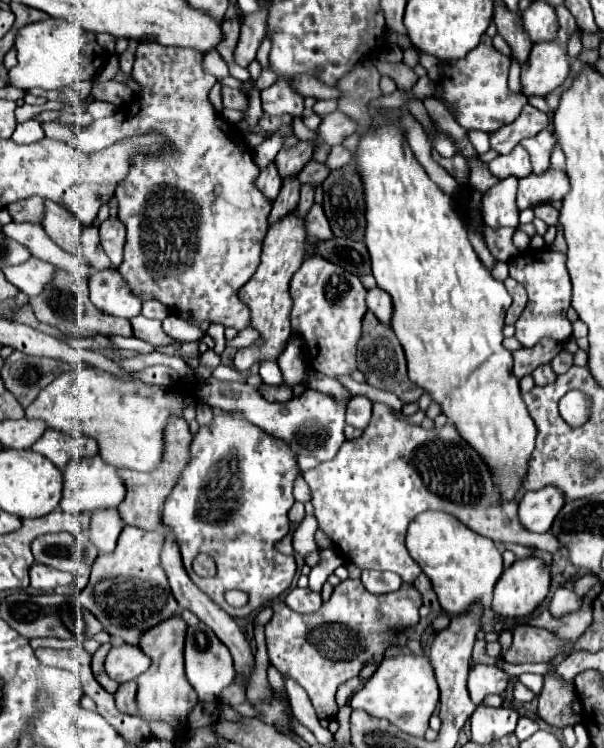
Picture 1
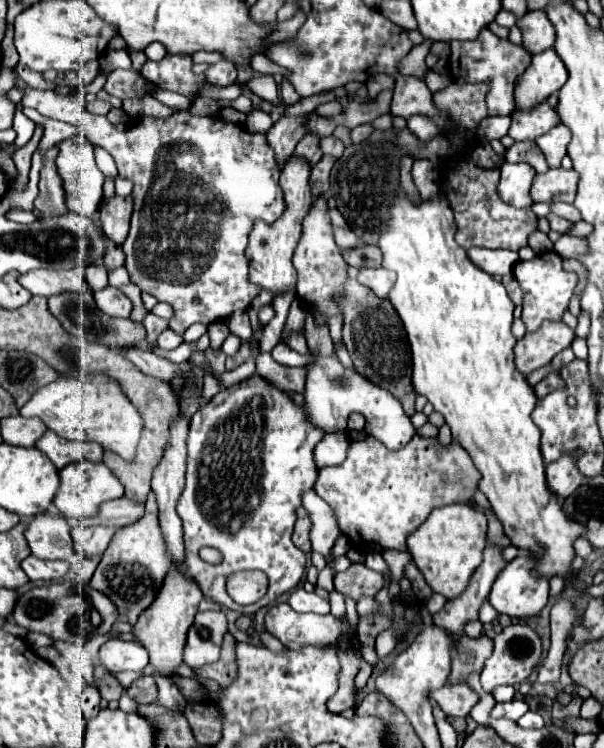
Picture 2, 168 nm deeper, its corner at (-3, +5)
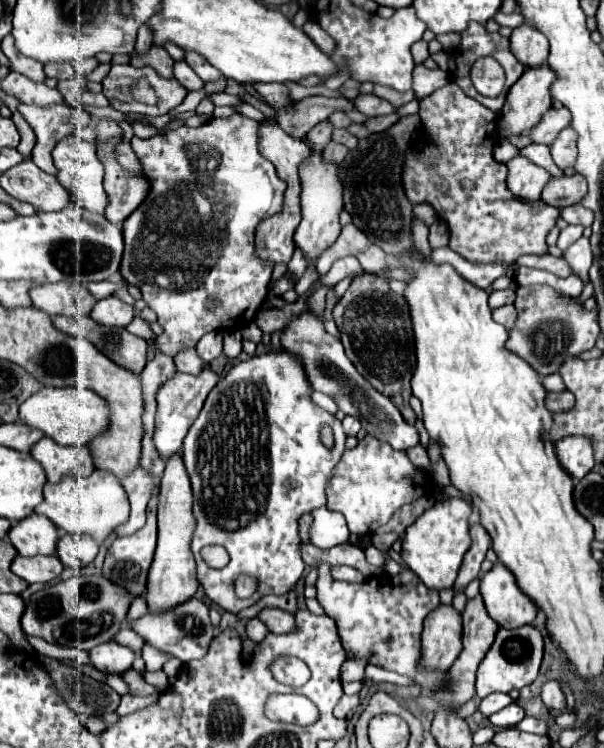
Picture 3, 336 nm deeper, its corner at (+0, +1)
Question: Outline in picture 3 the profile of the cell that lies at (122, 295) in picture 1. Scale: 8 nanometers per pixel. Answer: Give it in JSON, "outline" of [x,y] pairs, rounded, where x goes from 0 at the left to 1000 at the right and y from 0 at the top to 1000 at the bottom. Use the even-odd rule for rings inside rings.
{"outline":[[[177,397],[161,402],[161,408],[151,416],[154,429],[180,437],[210,437],[214,429],[220,429],[220,424],[224,424],[220,410],[194,397]]]}

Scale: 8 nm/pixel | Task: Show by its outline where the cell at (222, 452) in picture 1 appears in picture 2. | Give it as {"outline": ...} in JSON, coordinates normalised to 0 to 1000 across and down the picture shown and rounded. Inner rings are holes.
{"outline":[[[427,501],[377,520],[368,520],[318,555],[308,590],[308,651],[295,667],[291,680],[305,699],[311,769],[331,782],[341,798],[401,822],[417,822],[493,782],[507,761],[507,745],[483,726],[480,718],[490,697],[490,680],[497,678],[497,659],[517,651],[526,635],[517,603],[533,584],[536,579],[507,563],[500,547],[487,541],[470,523],[450,517]],[[331,731],[358,731],[368,739],[368,753],[348,755],[328,747]],[[417,761],[437,763],[444,769],[447,785],[440,798],[434,798],[427,806],[404,811],[387,806],[374,793],[374,774],[384,766]]]}

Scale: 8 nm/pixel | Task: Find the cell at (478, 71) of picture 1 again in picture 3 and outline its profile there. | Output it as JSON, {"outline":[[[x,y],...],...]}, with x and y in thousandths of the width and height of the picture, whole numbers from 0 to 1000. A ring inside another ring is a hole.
{"outline":[[[776,33],[776,39],[770,39],[770,44],[763,44],[763,57],[760,57],[760,63],[753,66],[753,82],[757,82],[757,95],[750,98],[750,108],[767,119],[770,127],[790,132],[793,138],[800,138],[803,143],[810,143],[810,146],[820,148],[820,151],[829,148],[829,143],[833,143],[833,138],[836,138],[836,130],[839,130],[839,122],[843,122],[846,114],[863,103],[863,98],[869,95],[869,90],[866,90],[866,87],[853,79],[853,74],[846,71],[846,66],[843,66],[843,52],[839,52],[839,49],[829,49],[826,44],[810,44],[810,41],[803,41],[800,33]],[[800,74],[813,74],[813,76],[820,76],[820,79],[833,87],[833,92],[836,92],[836,98],[839,98],[836,119],[833,119],[833,124],[829,124],[826,130],[820,130],[820,132],[810,132],[810,130],[793,127],[793,124],[783,119],[780,106],[776,106],[776,92],[780,92],[783,82],[786,82],[790,76],[800,76]]]}

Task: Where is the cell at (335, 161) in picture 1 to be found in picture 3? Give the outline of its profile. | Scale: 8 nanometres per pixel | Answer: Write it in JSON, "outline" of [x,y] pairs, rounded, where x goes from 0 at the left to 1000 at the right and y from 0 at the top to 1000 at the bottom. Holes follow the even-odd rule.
{"outline":[[[654,148],[654,151],[647,151],[647,154],[637,154],[637,156],[618,156],[618,159],[611,159],[604,167],[608,167],[608,172],[614,175],[614,178],[624,178],[624,175],[637,175],[637,172],[644,172],[651,164],[657,164],[661,162],[661,151]]]}

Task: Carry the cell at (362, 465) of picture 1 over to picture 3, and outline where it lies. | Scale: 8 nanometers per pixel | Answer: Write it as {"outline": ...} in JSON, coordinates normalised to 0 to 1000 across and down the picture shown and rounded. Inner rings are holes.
{"outline":[[[608,582],[588,600],[575,600],[558,622],[555,638],[541,651],[541,678],[568,686],[581,713],[611,715],[627,702],[637,702],[654,680],[684,672],[697,656],[700,648],[694,648],[694,627],[684,624],[671,603],[654,603],[644,592]]]}

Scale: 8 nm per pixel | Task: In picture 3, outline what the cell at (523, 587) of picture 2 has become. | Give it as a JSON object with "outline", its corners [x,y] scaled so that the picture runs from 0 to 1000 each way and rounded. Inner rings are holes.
{"outline":[[[829,753],[816,755],[816,761],[800,769],[796,795],[810,825],[823,830],[826,838],[856,841],[876,836],[889,822],[882,803],[863,793],[849,766]]]}

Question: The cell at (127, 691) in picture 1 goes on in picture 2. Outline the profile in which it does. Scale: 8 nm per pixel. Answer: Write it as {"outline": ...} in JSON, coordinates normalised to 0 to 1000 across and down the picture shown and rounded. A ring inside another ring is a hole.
{"outline":[[[232,902],[215,918],[212,918],[212,932],[219,932],[225,940],[258,940],[258,910],[248,902]]]}

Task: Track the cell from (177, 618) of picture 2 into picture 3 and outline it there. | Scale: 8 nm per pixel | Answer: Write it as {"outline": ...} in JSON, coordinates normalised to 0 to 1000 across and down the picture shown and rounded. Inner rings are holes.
{"outline":[[[300,606],[283,611],[273,619],[273,630],[263,648],[263,723],[257,734],[257,747],[247,761],[243,774],[243,809],[250,820],[263,820],[270,814],[283,814],[293,806],[310,803],[326,790],[326,766],[323,766],[323,747],[316,739],[316,718],[323,707],[320,680],[320,659],[313,648],[313,635],[306,632],[306,622],[300,616]]]}

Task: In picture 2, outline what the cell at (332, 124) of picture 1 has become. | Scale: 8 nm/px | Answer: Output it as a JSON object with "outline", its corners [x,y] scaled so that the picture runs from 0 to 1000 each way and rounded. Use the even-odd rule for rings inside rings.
{"outline":[[[636,119],[619,138],[573,138],[570,140],[570,159],[566,159],[566,170],[573,172],[586,172],[593,167],[603,164],[616,164],[623,156],[636,154],[646,148],[646,135],[649,135],[649,119]]]}

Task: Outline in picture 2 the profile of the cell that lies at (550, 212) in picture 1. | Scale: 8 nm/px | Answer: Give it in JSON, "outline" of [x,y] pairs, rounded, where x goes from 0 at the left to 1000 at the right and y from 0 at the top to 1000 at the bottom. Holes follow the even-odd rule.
{"outline":[[[914,271],[911,279],[914,279],[917,287],[924,287],[924,290],[944,295],[944,298],[960,295],[960,285],[957,285],[957,279],[954,279],[950,274],[944,274],[944,271]]]}

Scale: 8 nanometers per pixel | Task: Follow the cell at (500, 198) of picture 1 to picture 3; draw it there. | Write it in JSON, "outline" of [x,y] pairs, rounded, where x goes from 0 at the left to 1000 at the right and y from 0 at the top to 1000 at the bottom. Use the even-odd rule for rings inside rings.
{"outline":[[[849,210],[843,218],[843,253],[853,263],[866,269],[889,269],[896,263],[896,253],[906,247],[912,234],[896,226],[892,221],[882,221],[873,210]]]}

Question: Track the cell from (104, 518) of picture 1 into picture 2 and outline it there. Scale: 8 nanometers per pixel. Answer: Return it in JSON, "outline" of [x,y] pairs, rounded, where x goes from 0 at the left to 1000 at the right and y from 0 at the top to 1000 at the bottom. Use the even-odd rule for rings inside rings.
{"outline":[[[126,705],[119,710],[123,718],[123,734],[129,745],[149,745],[149,742],[166,742],[175,737],[189,718],[192,707],[185,705]]]}

